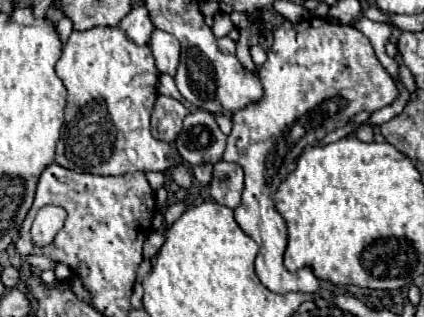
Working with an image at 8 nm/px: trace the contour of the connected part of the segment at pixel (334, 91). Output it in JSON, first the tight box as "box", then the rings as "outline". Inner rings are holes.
{"box":[223,17,397,295],"outline":[[[311,17],[299,23],[285,21],[275,33],[275,41],[267,49],[267,61],[259,67],[257,75],[263,83],[263,97],[261,101],[237,111],[233,115],[233,131],[227,137],[227,149],[223,153],[225,161],[235,161],[243,165],[244,189],[239,207],[233,211],[237,225],[255,241],[259,241],[259,255],[255,259],[255,273],[259,281],[273,293],[285,295],[285,293],[317,293],[319,291],[319,279],[313,275],[311,269],[299,269],[295,273],[289,273],[283,267],[283,253],[287,245],[287,225],[283,217],[275,211],[271,193],[277,189],[281,179],[287,175],[287,163],[295,161],[305,145],[317,143],[325,137],[325,133],[335,131],[339,127],[345,127],[351,117],[359,111],[373,113],[381,107],[387,107],[397,97],[397,87],[393,79],[387,75],[383,65],[379,63],[369,39],[351,25],[335,25],[327,23],[321,17]]]}

